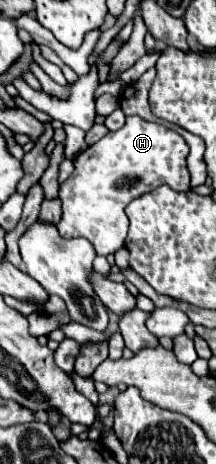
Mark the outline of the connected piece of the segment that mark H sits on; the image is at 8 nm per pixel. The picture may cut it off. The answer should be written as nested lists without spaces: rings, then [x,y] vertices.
[[[131,116],[121,130],[109,131],[75,158],[75,172],[59,188],[63,216],[57,224],[63,238],[85,236],[99,256],[117,252],[127,236],[125,206],[161,184],[173,190],[189,190],[191,178],[185,164],[189,146],[175,132],[157,122]]]

